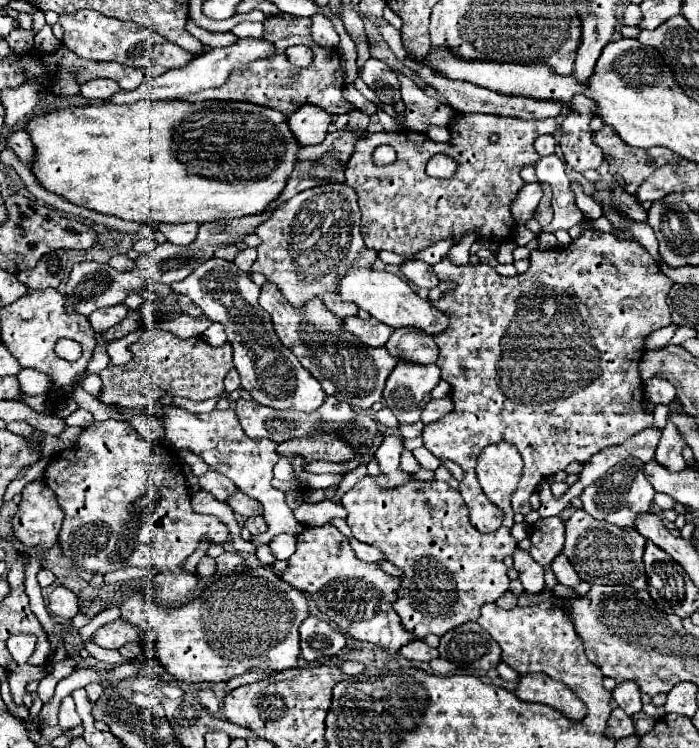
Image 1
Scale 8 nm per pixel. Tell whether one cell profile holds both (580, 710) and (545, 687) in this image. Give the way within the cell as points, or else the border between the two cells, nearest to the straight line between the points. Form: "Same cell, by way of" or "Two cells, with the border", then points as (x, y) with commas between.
Same cell, by way of (561, 703)

